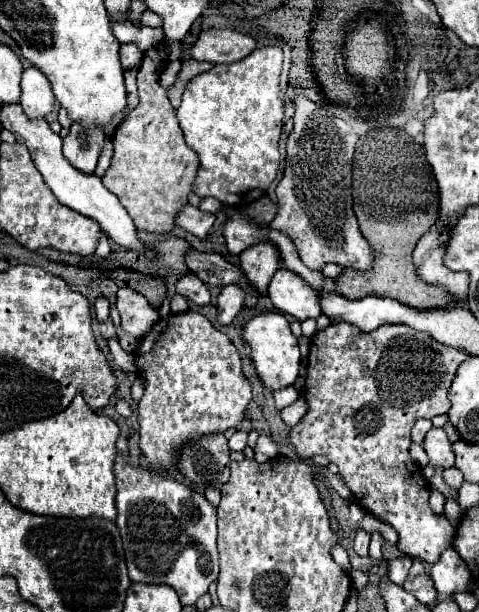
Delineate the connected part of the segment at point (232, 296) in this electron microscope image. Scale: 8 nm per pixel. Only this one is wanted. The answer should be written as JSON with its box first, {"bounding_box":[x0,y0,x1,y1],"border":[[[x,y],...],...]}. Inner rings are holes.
{"bounding_box":[218,284,244,324],"border":[[[238,284],[224,286],[218,296],[218,320],[220,324],[230,324],[244,304],[244,290]]]}

